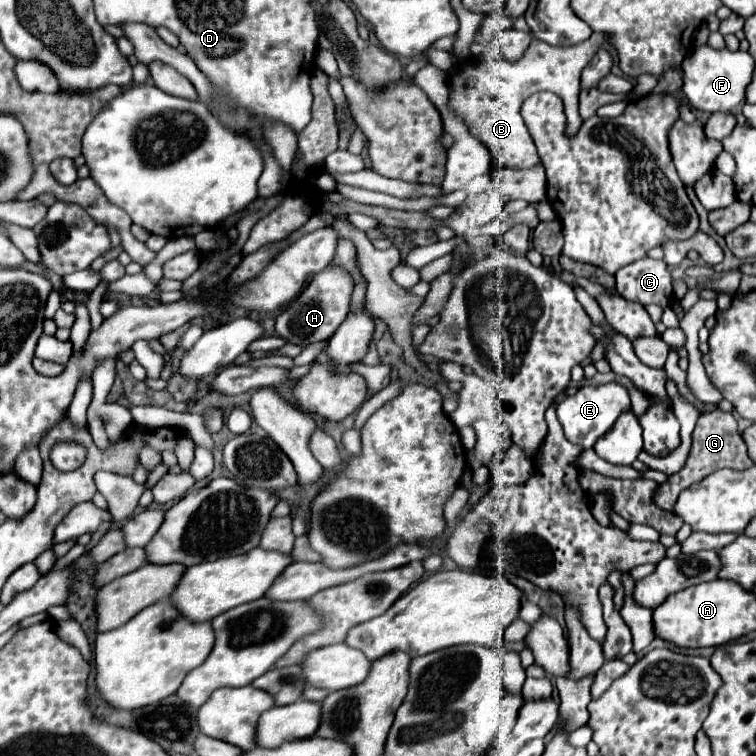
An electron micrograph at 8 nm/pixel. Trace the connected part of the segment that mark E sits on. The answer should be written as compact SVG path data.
M607 383L607 385L585 385L581 389L577 389L575 395L565 397L559 405L557 405L557 419L565 431L565 437L569 441L573 441L575 445L581 445L585 449L593 447L597 443L597 439L601 435L605 435L611 427L613 421L617 421L617 417L631 407L629 401L629 393L625 387L621 387L619 383Z

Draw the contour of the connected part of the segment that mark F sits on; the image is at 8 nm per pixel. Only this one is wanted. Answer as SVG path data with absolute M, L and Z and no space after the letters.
M709 45L695 47L685 59L683 75L683 93L689 103L705 113L733 111L739 103L745 101L745 89L753 79L755 61L747 51L729 51L729 49L711 49Z

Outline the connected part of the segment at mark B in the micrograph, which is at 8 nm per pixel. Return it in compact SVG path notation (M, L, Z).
M593 33L589 41L573 47L553 47L533 39L533 49L525 53L523 61L463 61L455 67L455 75L451 77L449 105L463 119L471 135L475 135L481 143L489 147L495 165L527 169L529 165L535 165L539 157L533 139L529 137L529 131L525 127L525 121L521 119L523 101L537 91L551 91L559 95L565 103L567 135L573 137L583 123L579 115L579 77L583 67L593 59L601 43L605 43L605 39L599 33Z

